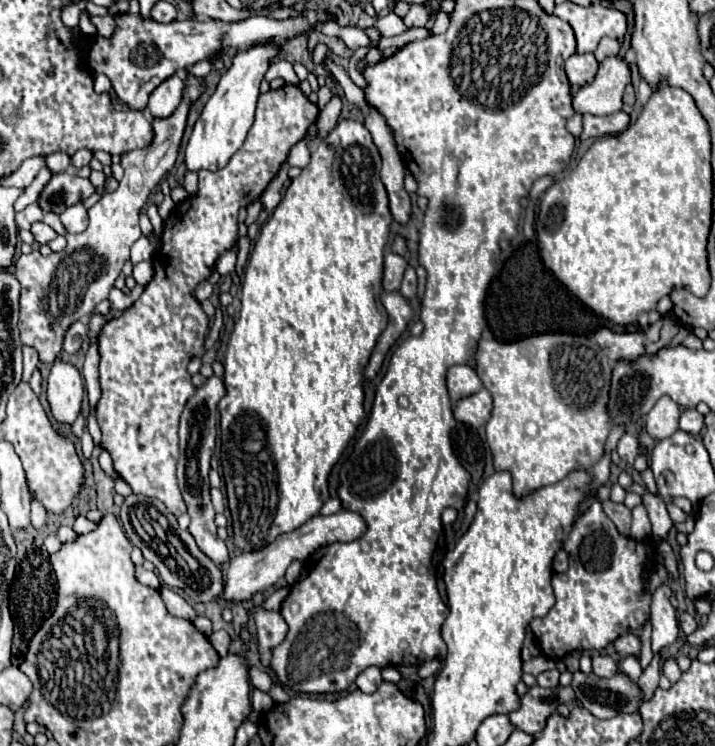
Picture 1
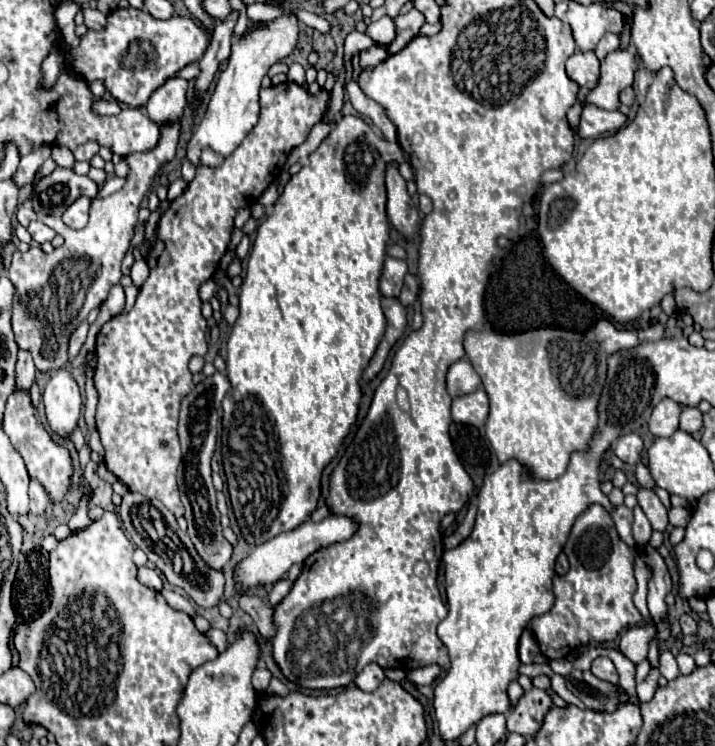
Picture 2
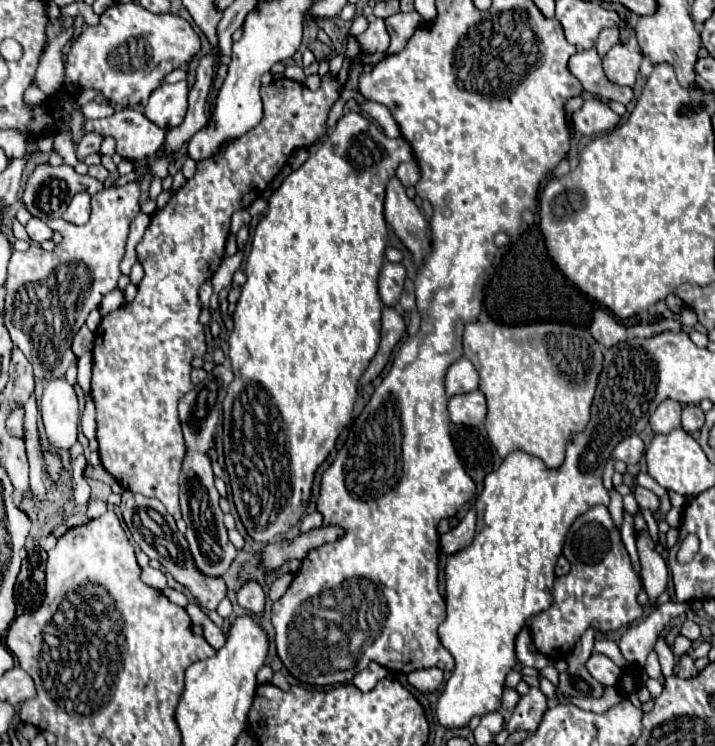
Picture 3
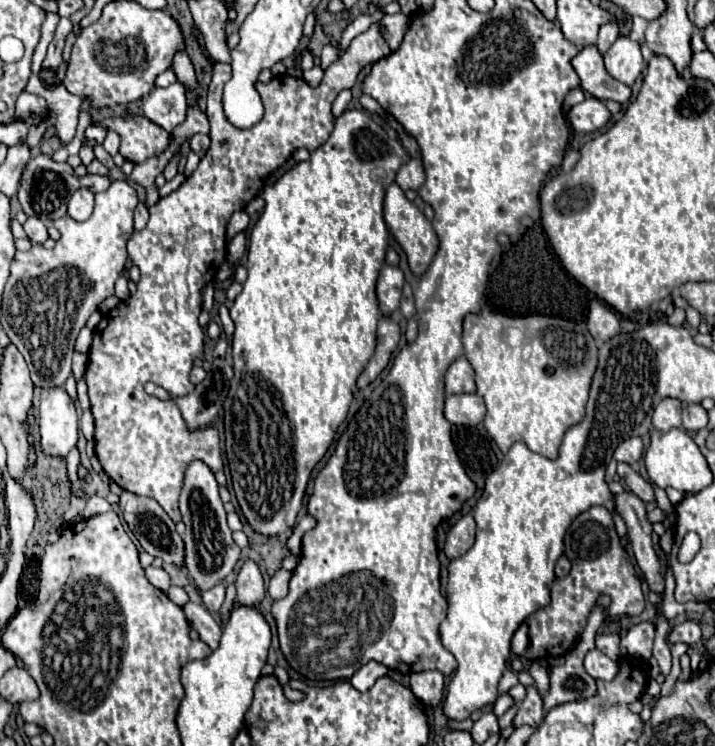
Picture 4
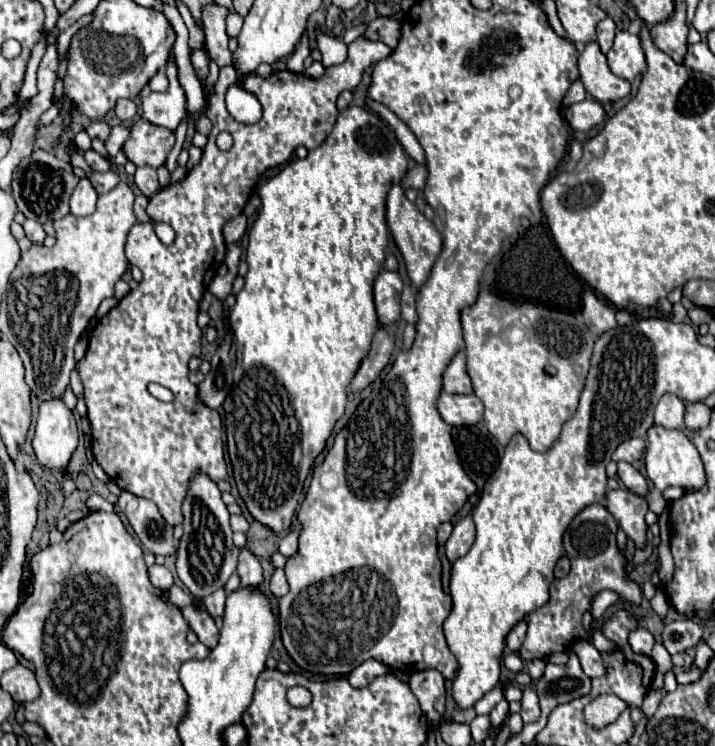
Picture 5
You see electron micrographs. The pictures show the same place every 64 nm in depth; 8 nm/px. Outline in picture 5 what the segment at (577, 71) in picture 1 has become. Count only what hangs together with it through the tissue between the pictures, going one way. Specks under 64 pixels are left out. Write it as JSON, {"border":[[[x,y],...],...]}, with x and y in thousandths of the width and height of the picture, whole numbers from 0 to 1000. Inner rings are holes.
{"border":[[[836,56],[820,59],[817,70],[808,78],[808,91],[820,123],[825,123],[836,137],[859,137],[881,126],[881,110],[853,97],[848,75],[836,64]]]}

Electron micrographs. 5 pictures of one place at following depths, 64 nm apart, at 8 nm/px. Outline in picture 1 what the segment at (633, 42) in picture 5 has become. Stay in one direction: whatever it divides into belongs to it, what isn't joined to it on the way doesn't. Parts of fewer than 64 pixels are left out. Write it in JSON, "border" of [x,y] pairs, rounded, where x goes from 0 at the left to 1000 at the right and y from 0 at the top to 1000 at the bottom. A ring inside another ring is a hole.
{"border":[[[853,75],[848,78],[828,113],[808,121],[803,129],[803,147],[811,153],[859,153],[870,147],[870,126],[881,113],[881,86],[876,78]]]}

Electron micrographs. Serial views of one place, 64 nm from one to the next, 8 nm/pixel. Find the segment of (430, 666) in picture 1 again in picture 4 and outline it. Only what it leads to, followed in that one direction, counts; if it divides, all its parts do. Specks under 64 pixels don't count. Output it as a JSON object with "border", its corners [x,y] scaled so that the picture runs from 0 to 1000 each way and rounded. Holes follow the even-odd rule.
{"border":[[[593,898],[573,906],[573,922],[596,949],[610,949],[621,933],[621,906],[613,898]]]}

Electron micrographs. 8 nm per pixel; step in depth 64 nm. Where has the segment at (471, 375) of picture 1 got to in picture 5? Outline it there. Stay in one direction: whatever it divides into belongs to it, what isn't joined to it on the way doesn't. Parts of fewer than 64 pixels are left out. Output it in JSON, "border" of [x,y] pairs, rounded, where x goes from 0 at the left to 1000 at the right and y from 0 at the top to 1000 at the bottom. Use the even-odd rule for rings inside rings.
{"border":[[[643,469],[627,488],[618,504],[618,523],[627,528],[660,528],[660,515],[652,501],[652,472]]]}

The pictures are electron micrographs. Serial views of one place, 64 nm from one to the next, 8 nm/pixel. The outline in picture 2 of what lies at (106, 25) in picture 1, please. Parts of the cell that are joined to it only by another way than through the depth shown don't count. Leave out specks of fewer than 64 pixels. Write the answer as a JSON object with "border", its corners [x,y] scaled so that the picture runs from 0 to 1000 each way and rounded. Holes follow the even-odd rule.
{"border":[[[115,8],[112,11],[112,16],[117,19],[117,32],[123,35],[123,38],[129,38],[129,40],[143,40],[145,38],[145,32],[148,32],[148,21],[143,19],[143,16],[137,16],[137,13],[129,13],[126,8]]]}

